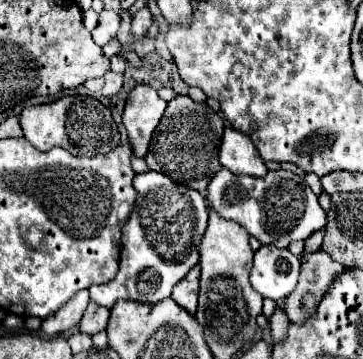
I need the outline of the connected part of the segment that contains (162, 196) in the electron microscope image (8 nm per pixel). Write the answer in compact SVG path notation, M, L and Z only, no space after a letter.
M146 171L136 175L138 197L130 213L128 225L124 227L124 253L120 257L118 275L104 283L92 285L90 301L112 309L116 301L130 299L138 303L160 303L172 295L174 285L188 275L188 271L200 259L200 243L208 227L208 205L204 197L180 183L174 183L170 177Z

